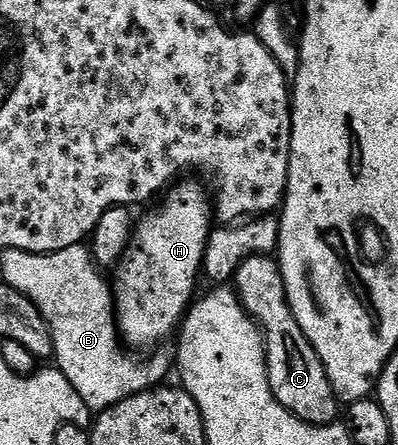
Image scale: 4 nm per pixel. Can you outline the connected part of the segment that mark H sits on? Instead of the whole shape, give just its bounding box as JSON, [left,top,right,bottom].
[114,179,214,351]

